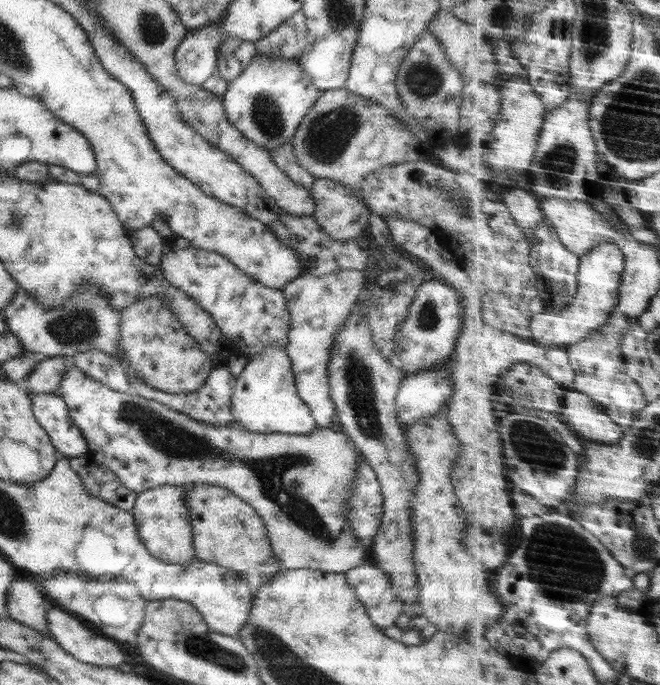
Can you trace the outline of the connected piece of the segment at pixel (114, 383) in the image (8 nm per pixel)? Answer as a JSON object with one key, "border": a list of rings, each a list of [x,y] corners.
{"border":[[[96,349],[80,351],[72,357],[72,362],[90,378],[105,384],[110,390],[129,393],[132,391],[126,380],[125,365],[112,355]]]}

